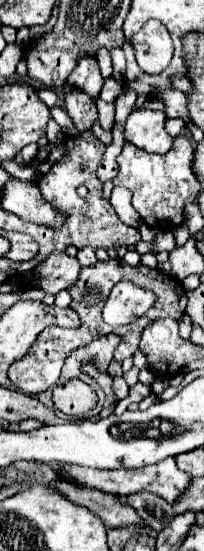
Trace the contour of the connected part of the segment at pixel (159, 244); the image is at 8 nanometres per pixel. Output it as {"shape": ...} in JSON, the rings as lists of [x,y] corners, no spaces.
{"shape":[[[157,232],[155,234],[155,240],[153,242],[139,242],[137,244],[137,252],[139,254],[145,254],[145,252],[171,252],[175,248],[175,238],[171,232]]]}

